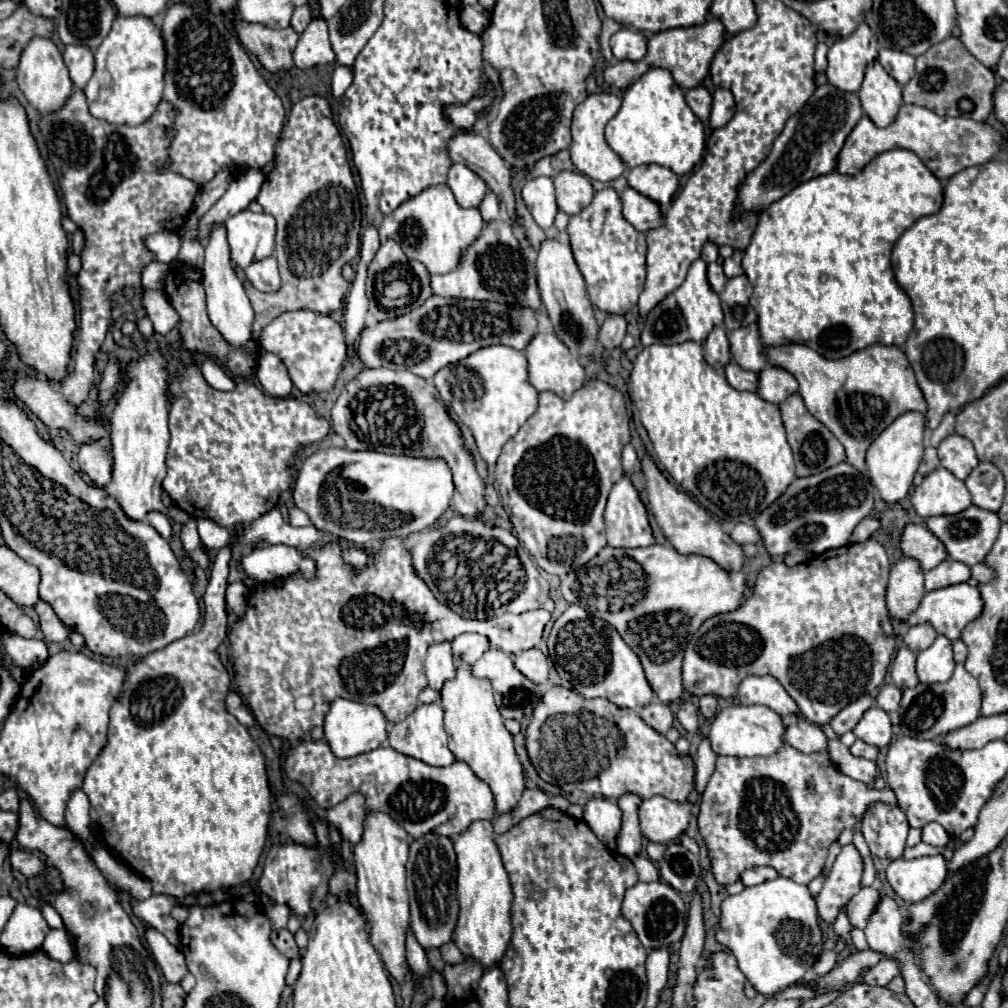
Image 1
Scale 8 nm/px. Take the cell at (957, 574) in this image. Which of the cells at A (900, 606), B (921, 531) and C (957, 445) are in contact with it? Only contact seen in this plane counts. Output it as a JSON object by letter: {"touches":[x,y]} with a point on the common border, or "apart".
{"A":{"touches":[924,581]},"B":{"touches":[937,564]},"C":"apart"}

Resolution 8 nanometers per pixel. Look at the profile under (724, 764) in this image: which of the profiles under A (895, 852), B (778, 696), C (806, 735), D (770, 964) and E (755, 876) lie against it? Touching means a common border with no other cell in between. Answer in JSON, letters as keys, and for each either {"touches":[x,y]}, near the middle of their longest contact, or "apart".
{"A":{"touches":[873,804]},"B":"apart","C":{"touches":[803,751]},"D":{"touches":[792,879]},"E":{"touches":[759,866]}}

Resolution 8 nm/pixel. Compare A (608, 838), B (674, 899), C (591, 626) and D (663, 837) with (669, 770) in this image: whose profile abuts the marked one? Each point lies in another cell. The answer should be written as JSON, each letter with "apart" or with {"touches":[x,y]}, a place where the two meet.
{"A":{"touches":[603,797]},"B":"apart","C":{"touches":[602,697]},"D":{"touches":[665,797]}}

